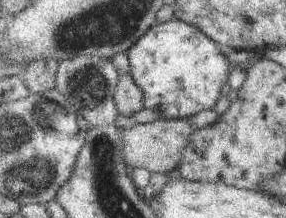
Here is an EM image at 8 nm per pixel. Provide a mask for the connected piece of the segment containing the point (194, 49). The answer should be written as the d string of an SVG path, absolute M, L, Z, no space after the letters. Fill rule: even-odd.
M176 17L165 23L153 25L153 28L129 49L128 57L131 63L130 75L145 93L145 108L158 112L158 118L162 119L185 119L205 109L213 110L221 99L223 85L228 84L233 67L237 69L238 66L233 61L229 62L221 53L218 43L209 39L199 27L189 25Z

